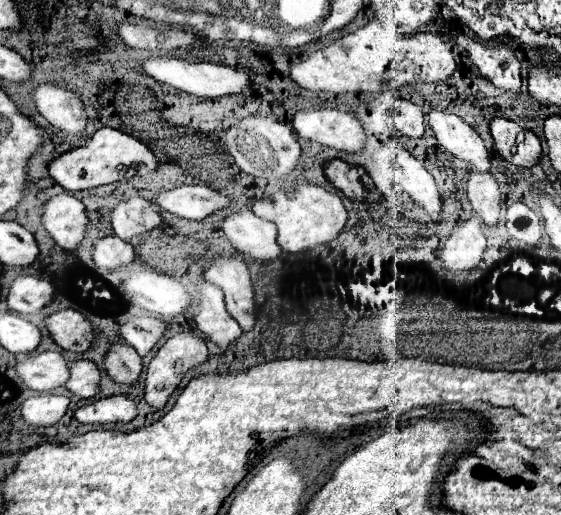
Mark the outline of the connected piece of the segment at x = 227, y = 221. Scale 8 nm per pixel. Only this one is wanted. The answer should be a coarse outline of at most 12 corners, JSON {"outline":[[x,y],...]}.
{"outline":[[248,208],[226,212],[222,230],[256,262],[276,262],[276,226]]}

